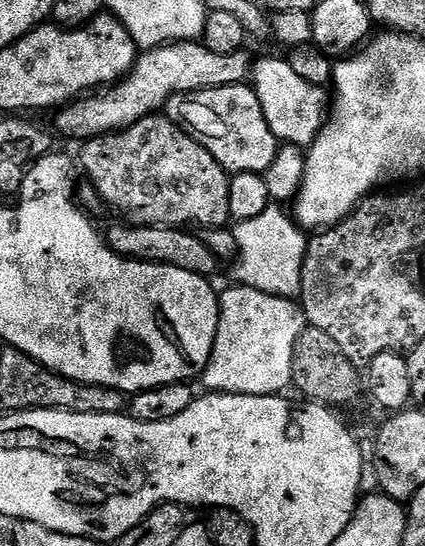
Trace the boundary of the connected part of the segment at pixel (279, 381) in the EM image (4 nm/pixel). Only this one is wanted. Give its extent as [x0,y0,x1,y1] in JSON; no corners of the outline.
[202,284,307,396]

